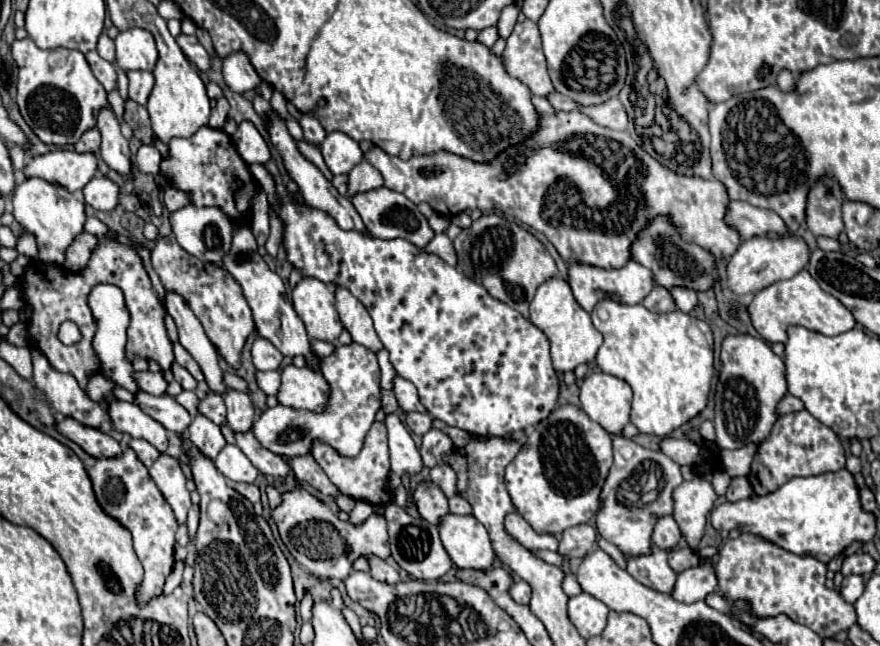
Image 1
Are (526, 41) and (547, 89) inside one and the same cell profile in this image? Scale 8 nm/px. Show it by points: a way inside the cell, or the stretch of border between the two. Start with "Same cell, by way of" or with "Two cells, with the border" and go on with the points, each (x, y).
Same cell, by way of (531, 65)

